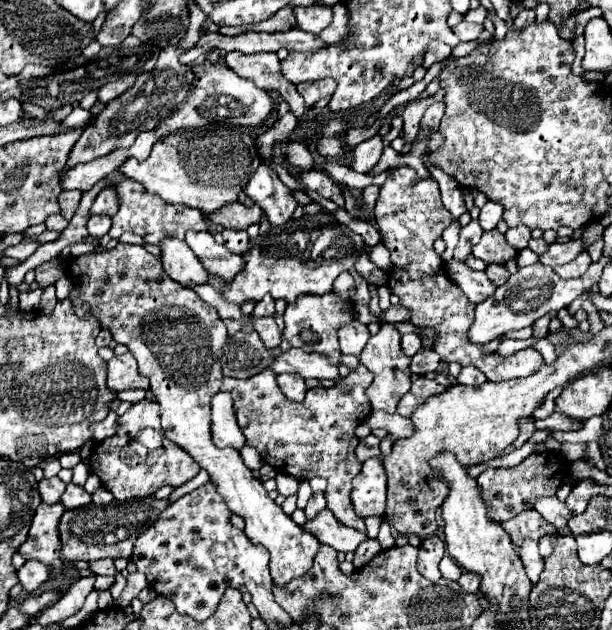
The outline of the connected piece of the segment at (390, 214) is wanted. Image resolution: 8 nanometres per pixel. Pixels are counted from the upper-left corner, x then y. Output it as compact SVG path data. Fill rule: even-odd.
M412 167L388 169L388 179L380 187L374 207L374 217L384 239L384 247L390 251L392 269L388 271L388 287L410 311L408 321L412 325L428 327L436 333L434 347L442 361L456 361L462 367L474 365L486 375L488 381L508 381L518 375L530 375L544 365L544 359L536 349L524 349L510 357L500 357L498 353L484 351L482 345L468 339L468 327L472 325L476 305L448 279L444 263L432 247L452 221L450 211L442 205L438 183L432 177L418 177ZM408 219L436 219L436 223L408 223Z

